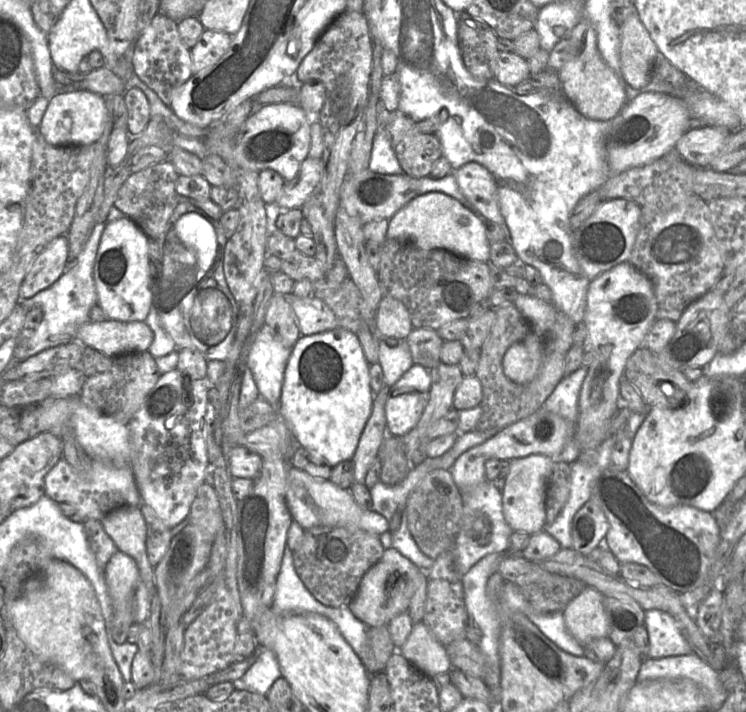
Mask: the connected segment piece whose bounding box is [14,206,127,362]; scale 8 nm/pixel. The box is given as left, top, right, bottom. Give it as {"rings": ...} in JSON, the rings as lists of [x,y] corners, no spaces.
{"rings":[[[113,206],[104,222],[96,224],[92,234],[87,240],[84,249],[72,268],[66,269],[63,275],[50,287],[40,291],[32,298],[20,301],[26,309],[40,307],[43,310],[43,319],[38,328],[31,332],[28,338],[18,337],[14,350],[14,359],[21,362],[44,350],[67,344],[77,339],[79,327],[90,320],[90,311],[98,305],[98,295],[94,281],[94,264],[100,245],[100,240],[106,226],[117,220],[127,217],[116,206]]]}

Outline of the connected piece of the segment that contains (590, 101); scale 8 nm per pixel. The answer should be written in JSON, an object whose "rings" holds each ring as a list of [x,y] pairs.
{"rings":[[[582,19],[567,38],[571,44],[571,58],[559,70],[561,90],[565,97],[586,118],[606,121],[615,118],[628,102],[623,82],[601,57],[597,34],[590,21]]]}

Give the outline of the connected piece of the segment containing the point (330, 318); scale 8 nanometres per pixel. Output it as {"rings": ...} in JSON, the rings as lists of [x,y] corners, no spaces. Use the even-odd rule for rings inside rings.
{"rings":[[[287,295],[296,314],[301,335],[312,335],[337,327],[338,320],[329,306],[316,297],[299,298]]]}

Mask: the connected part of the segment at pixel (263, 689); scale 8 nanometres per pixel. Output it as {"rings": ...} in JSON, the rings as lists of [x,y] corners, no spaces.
{"rings":[[[260,648],[260,654],[254,664],[233,683],[235,689],[266,696],[272,684],[281,676],[275,653],[270,649]]]}

